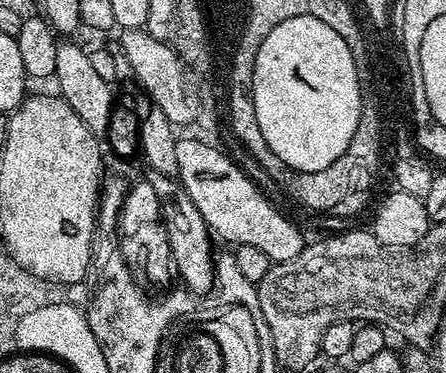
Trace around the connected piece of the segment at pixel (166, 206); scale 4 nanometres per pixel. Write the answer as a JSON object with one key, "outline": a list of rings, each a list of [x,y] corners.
{"outline":[[[151,171],[146,179],[160,199],[161,216],[166,223],[166,234],[169,240],[169,255],[173,258],[181,278],[179,281],[195,295],[202,296],[215,285],[216,258],[214,253],[212,254],[212,233],[204,222],[203,215],[196,209],[196,204],[192,202],[177,179],[156,171]]]}

